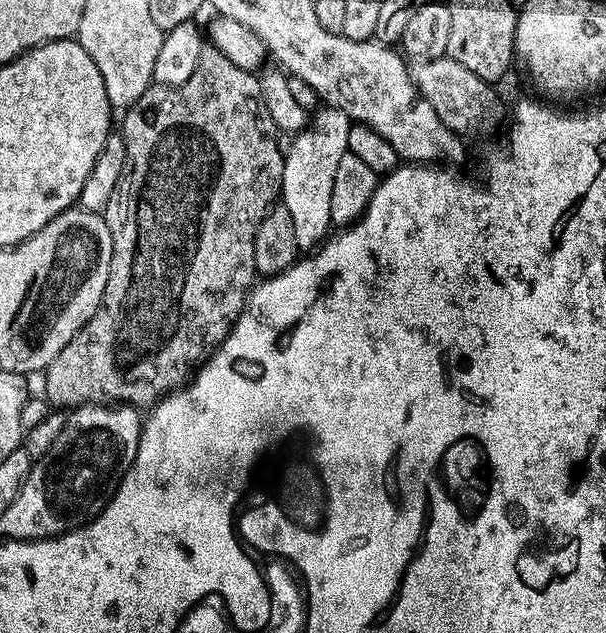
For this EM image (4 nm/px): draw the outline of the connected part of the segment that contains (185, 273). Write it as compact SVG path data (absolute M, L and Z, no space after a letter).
M202 48L201 54L199 55L199 63L195 63L195 71L192 73L191 79L187 79L187 83L183 83L182 85L159 85L154 83L150 85L147 91L143 91L143 95L139 95L136 105L131 105L128 109L124 110L122 117L125 118L122 119L121 125L119 125L119 132L123 135L123 141L127 143L127 163L123 163L123 175L111 195L111 203L107 203L103 214L107 227L111 231L111 243L113 244L111 271L107 275L105 294L101 300L100 307L95 311L95 315L91 315L89 322L71 338L67 343L67 347L63 347L63 351L59 351L59 355L55 355L55 359L43 371L43 378L45 377L45 390L43 390L43 393L50 406L53 407L65 407L61 405L69 405L68 407L76 407L78 405L133 405L136 407L152 407L162 397L172 393L174 389L182 388L190 380L194 370L212 354L213 350L233 330L233 324L237 321L237 316L243 311L245 300L249 297L249 290L253 288L259 277L257 268L255 267L255 231L259 227L259 223L269 214L269 210L273 208L275 202L281 195L285 154L283 152L283 145L277 142L277 137L279 138L277 124L271 119L271 111L267 111L267 103L263 103L263 91L261 90L258 74L248 73L239 67L235 67L235 63L231 63L231 59L227 59L227 55L223 55L215 48Z

